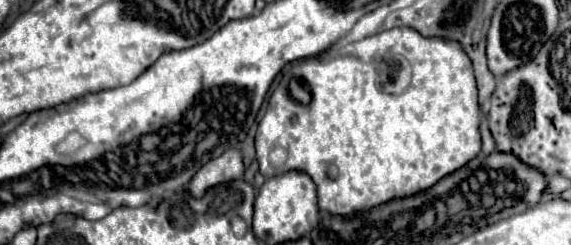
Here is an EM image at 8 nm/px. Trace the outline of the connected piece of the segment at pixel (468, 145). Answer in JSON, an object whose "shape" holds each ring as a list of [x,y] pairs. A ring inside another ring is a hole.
{"shape":[[[393,28],[359,42],[351,42],[329,56],[299,60],[283,74],[269,98],[267,112],[257,128],[255,150],[259,170],[265,176],[275,176],[285,170],[307,172],[317,184],[319,208],[331,214],[351,216],[359,210],[367,210],[367,206],[415,194],[415,190],[433,186],[443,178],[443,174],[465,166],[481,152],[477,82],[471,60],[459,42],[439,36],[423,38],[411,28]],[[385,52],[403,54],[411,62],[413,78],[409,88],[401,94],[385,94],[375,86],[375,68]],[[277,146],[287,150],[287,160],[281,170],[273,170],[269,162],[269,152]]]}

